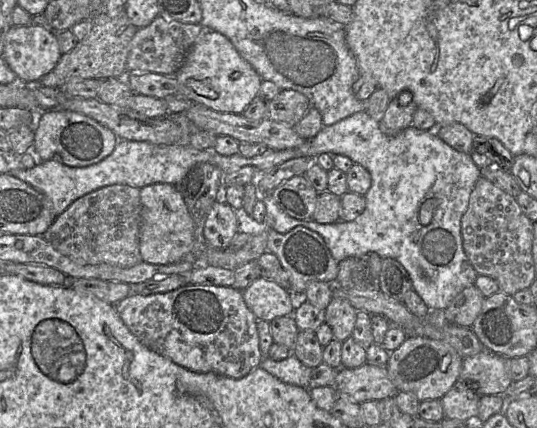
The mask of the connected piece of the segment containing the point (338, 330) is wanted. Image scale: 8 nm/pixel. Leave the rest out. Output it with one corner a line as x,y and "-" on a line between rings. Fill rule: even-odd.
333,297
325,309
325,322
332,330
333,337
343,342
352,334
356,322
357,310
345,299

